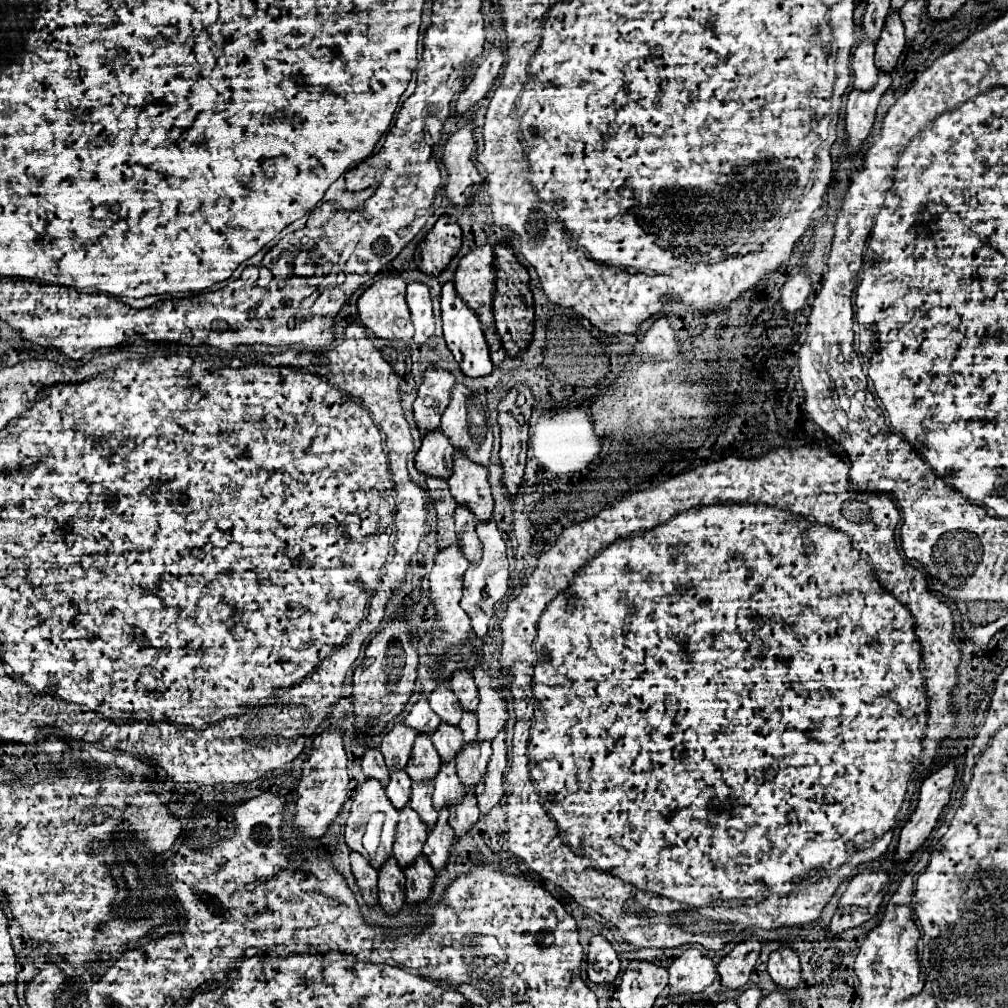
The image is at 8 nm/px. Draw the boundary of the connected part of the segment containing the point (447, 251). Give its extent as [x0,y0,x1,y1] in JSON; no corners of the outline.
[415,215,461,277]

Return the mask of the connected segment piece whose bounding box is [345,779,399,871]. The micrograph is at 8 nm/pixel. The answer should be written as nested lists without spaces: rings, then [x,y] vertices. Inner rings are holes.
[[[367,779],[353,795],[351,813],[349,813],[349,819],[347,819],[347,825],[345,825],[345,843],[351,851],[361,853],[377,871],[393,855],[391,847],[393,847],[395,829],[397,829],[397,813],[399,811],[385,797],[385,789],[373,779]],[[373,813],[383,813],[385,815],[385,825],[381,829],[381,845],[379,845],[379,851],[377,851],[375,859],[371,859],[371,855],[361,845],[365,825],[367,825],[367,821]]]

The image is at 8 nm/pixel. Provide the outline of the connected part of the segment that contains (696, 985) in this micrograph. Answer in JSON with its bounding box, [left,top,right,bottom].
[667,949,717,997]

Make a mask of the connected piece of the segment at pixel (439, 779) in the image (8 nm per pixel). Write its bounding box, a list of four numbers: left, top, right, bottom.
[433,761,465,811]

